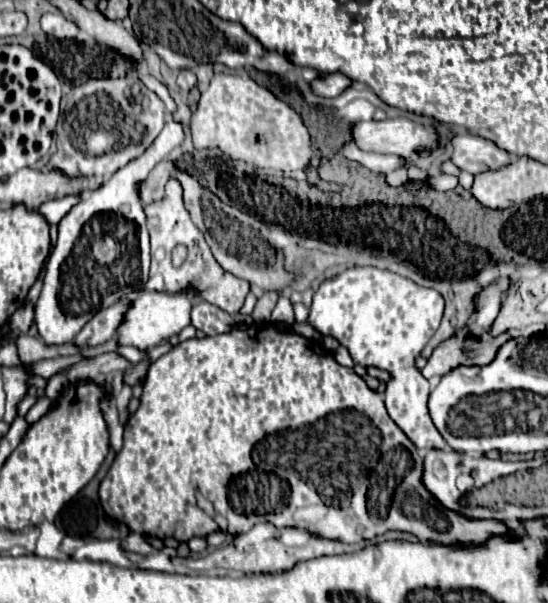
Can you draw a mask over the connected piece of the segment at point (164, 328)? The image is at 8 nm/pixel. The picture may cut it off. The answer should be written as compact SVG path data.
M186 288L180 292L146 292L144 296L132 302L130 312L126 314L126 324L118 328L118 344L148 350L152 346L158 346L162 340L180 334L182 328L190 326L190 310L196 296L198 294L194 288Z

